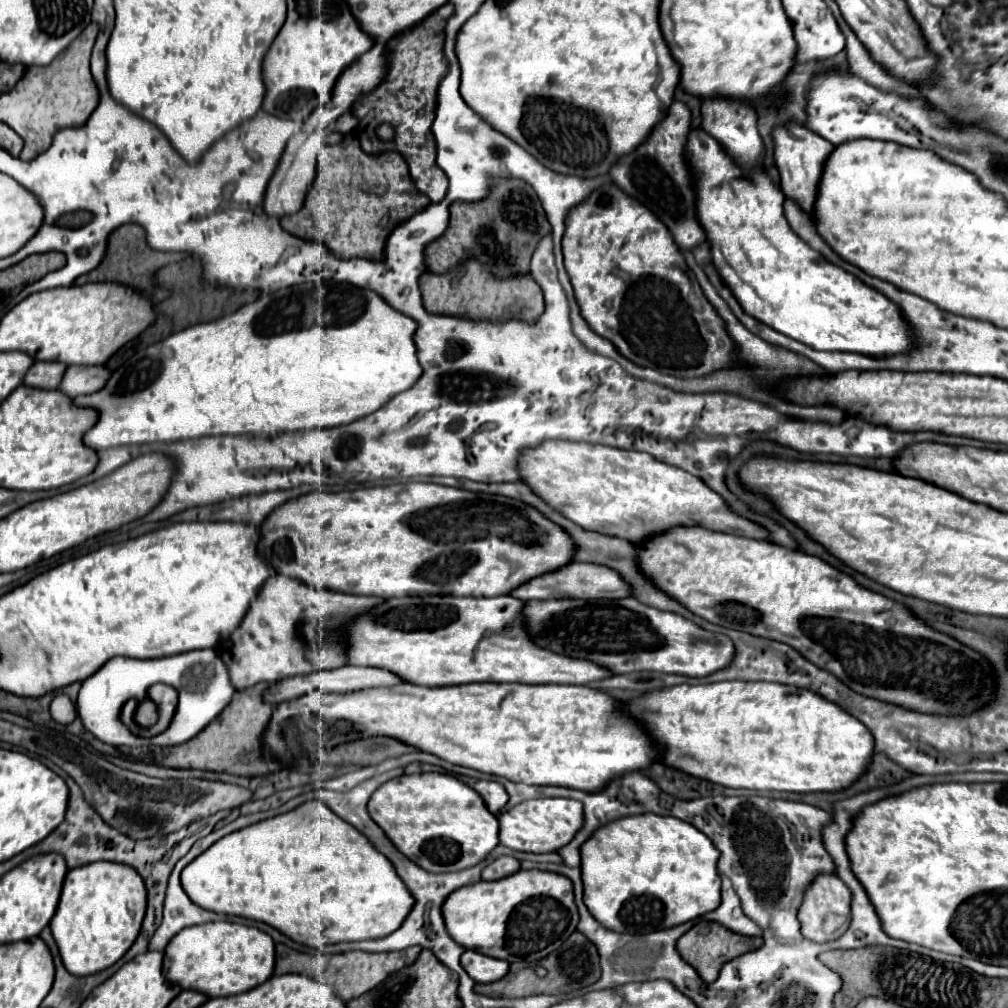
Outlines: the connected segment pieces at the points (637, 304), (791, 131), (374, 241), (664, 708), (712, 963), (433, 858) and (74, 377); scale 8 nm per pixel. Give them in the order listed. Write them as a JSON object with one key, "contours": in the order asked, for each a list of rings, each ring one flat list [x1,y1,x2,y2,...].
{"contours":[[[618,186,598,188,568,214,562,250,582,318,596,334,612,340,616,350,630,362,676,378,704,378,716,370,750,370,740,358,738,344,726,332,724,320,706,300,680,248,672,242,668,228,646,206,632,202,628,194,620,194]],[[796,124,778,128,774,132,774,142,776,142,774,158,776,158,776,166,780,170,780,186,782,186,784,198,796,202,798,208,806,216,812,216,816,196,818,196,818,184,820,184,826,160,834,152,834,146,828,140,820,138,818,134,812,134,808,128,800,128]],[[344,136,340,144,320,152,318,174,304,202,304,210,292,218,282,218,280,224,292,236,322,242,336,258,384,260,386,238,392,230,412,218,412,214,422,212,428,202,414,188,408,166,398,152,368,156,354,136]],[[716,682,698,686,672,686,648,692,638,700,626,702,628,710,636,710,636,718,644,718,652,726,664,746,664,764,684,770,692,776,744,790,776,790,776,792,838,792,860,780,874,756,874,738,870,730,844,708,824,700,812,690,800,690,790,684,772,682]],[[700,920,698,924,694,924,676,944,676,950,680,952,680,956,684,958,684,962,688,962,704,982,714,982,720,974,720,968,724,962,732,960,732,958,738,958,740,954,746,954,750,950,756,948,756,942,754,938,748,938,748,936,742,936,742,934,734,934,730,930,726,930,724,926,716,924,716,922,706,922,706,920]],[[424,772,424,774,402,774,382,784,368,802,372,820,386,832,392,844,412,862,428,872,458,872,482,862,498,846,498,820,484,806,484,800,476,790,460,782,452,774]],[[68,366,58,390,70,398,80,394,92,394,104,386,108,380,108,370,104,366]]]}

